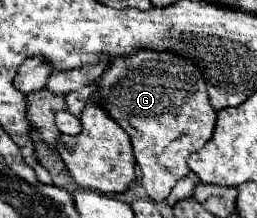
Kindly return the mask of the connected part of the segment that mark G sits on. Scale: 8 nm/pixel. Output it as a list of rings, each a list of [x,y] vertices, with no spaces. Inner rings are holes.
[[[138,49],[136,53],[120,55],[114,57],[110,67],[104,71],[104,75],[90,85],[90,91],[70,91],[66,95],[68,111],[76,117],[82,115],[82,109],[88,103],[88,97],[98,91],[98,99],[104,107],[104,111],[130,135],[132,147],[134,147],[134,157],[136,163],[140,165],[142,171],[142,185],[146,193],[150,195],[152,201],[164,201],[172,187],[184,179],[190,169],[188,169],[188,155],[200,147],[206,145],[206,141],[212,137],[214,123],[216,123],[216,111],[212,109],[208,101],[208,89],[206,81],[200,75],[200,71],[186,61],[184,57],[172,53],[172,51],[148,51],[148,49]]]

